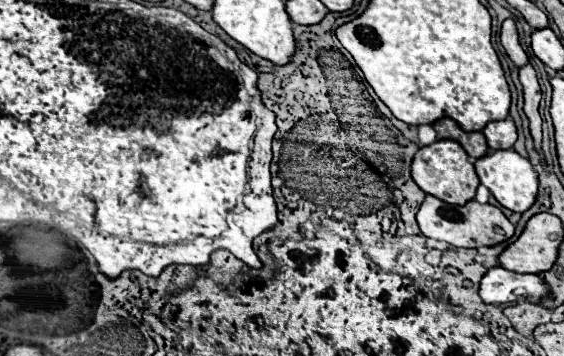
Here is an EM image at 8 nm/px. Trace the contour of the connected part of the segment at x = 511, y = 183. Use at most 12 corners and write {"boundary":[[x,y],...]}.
{"boundary":[[490,151],[476,163],[496,201],[528,211],[538,173],[516,151]]}

